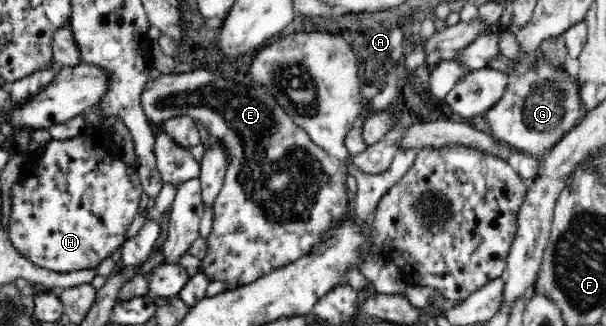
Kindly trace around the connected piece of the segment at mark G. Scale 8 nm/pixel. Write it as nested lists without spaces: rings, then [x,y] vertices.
[[[547,59],[538,62],[536,72],[525,70],[518,79],[508,76],[508,86],[502,97],[483,115],[484,121],[488,124],[489,133],[497,140],[510,144],[521,154],[538,159],[554,142],[557,142],[562,134],[572,129],[580,122],[580,104],[576,80],[572,82],[568,74],[564,74],[562,67],[551,67]]]

